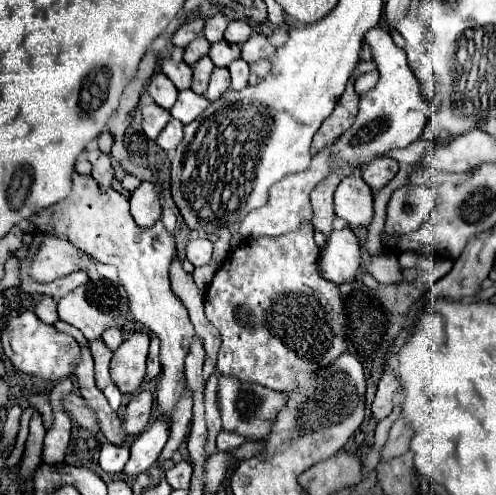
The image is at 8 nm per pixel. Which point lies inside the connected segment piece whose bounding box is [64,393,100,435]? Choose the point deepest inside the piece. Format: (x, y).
(78, 408)

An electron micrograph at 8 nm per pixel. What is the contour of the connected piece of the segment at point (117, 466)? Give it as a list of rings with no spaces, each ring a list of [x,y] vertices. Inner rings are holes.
[[[98,435],[98,439],[100,439],[100,459],[98,459],[98,463],[100,463],[102,471],[108,473],[108,475],[120,473],[124,469],[126,461],[128,461],[128,457],[130,457],[130,449],[128,447],[116,447],[116,445],[108,443],[106,437],[102,437],[102,435]]]

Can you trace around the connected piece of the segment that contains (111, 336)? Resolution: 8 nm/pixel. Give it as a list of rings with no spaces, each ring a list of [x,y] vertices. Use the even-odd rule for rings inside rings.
[[[108,329],[108,331],[102,335],[102,341],[106,343],[108,349],[116,351],[116,349],[120,347],[120,343],[122,343],[122,333],[120,333],[120,329]]]

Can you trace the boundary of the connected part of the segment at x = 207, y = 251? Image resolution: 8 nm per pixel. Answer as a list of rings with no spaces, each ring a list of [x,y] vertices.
[[[196,239],[190,241],[190,245],[186,247],[186,259],[194,265],[194,267],[202,267],[210,261],[212,257],[212,241],[208,239]]]

